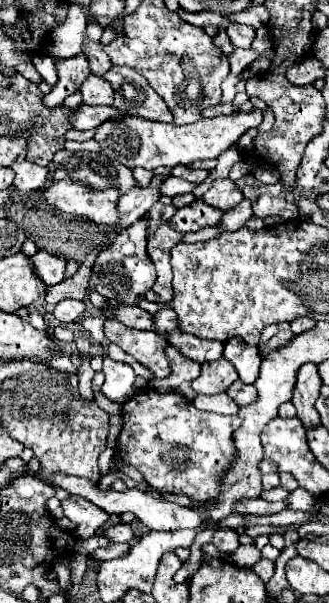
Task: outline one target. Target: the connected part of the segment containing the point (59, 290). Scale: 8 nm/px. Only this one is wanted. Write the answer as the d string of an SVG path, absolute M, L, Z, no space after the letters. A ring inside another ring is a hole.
M99 249L91 251L89 257L81 263L79 271L73 277L69 277L69 279L65 279L65 281L49 287L49 291L45 295L45 301L51 303L51 305L57 305L63 299L79 299L81 301L87 295L89 279L91 279L91 267L93 267L97 255L99 255Z

